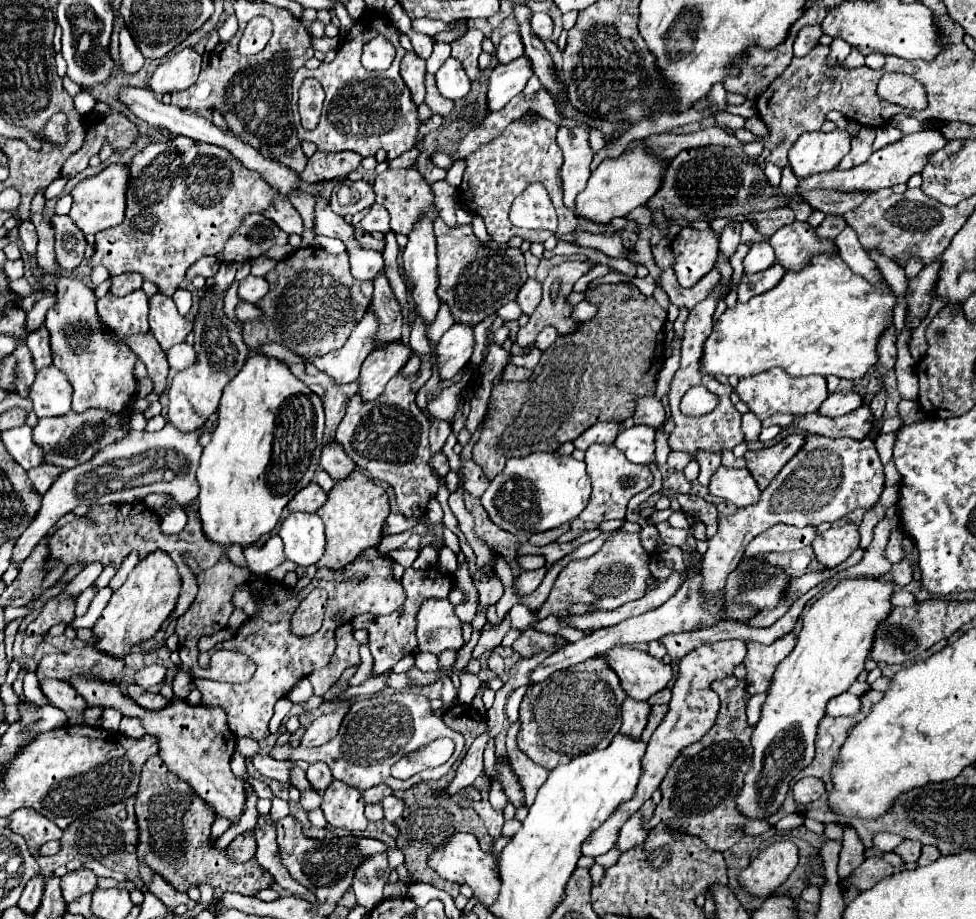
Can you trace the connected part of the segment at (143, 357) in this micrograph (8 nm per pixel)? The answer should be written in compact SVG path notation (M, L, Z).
M151 332L147 334L131 334L127 338L127 346L137 354L137 358L147 366L149 378L155 382L155 392L163 394L169 374L169 364L165 352L159 348L157 340Z

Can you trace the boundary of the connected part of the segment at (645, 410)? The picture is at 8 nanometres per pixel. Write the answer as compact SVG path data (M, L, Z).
M643 396L637 402L637 410L635 410L633 420L635 420L635 424L645 424L645 426L659 430L665 426L667 414L655 396Z

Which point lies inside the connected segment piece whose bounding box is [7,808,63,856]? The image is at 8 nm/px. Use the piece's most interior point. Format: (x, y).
(35, 829)

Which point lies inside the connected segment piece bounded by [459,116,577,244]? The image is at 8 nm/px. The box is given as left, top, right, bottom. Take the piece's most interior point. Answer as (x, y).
(525, 152)

